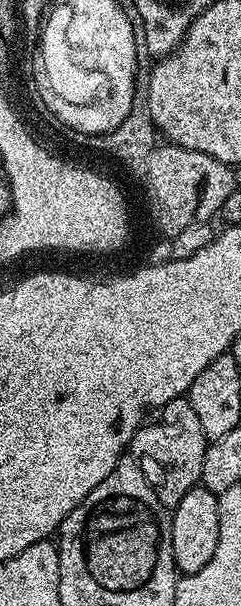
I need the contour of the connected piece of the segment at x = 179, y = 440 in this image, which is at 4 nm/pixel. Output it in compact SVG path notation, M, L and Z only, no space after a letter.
M189 397L173 398L160 408L159 414L162 415L155 422L147 421L139 426L128 450L133 461L144 472L144 480L148 480L152 492L156 492L156 500L160 500L162 506L173 508L180 504L180 500L184 500L184 496L188 496L193 486L201 483L208 439L204 428L200 428L196 412L192 412Z

